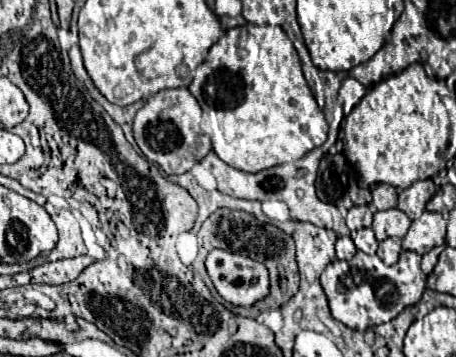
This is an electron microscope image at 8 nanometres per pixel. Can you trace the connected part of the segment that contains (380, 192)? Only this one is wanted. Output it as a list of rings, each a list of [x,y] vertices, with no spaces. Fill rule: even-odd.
[[[383,183],[375,185],[371,193],[373,193],[373,207],[379,211],[385,211],[397,205],[397,189],[391,185],[383,185]]]

